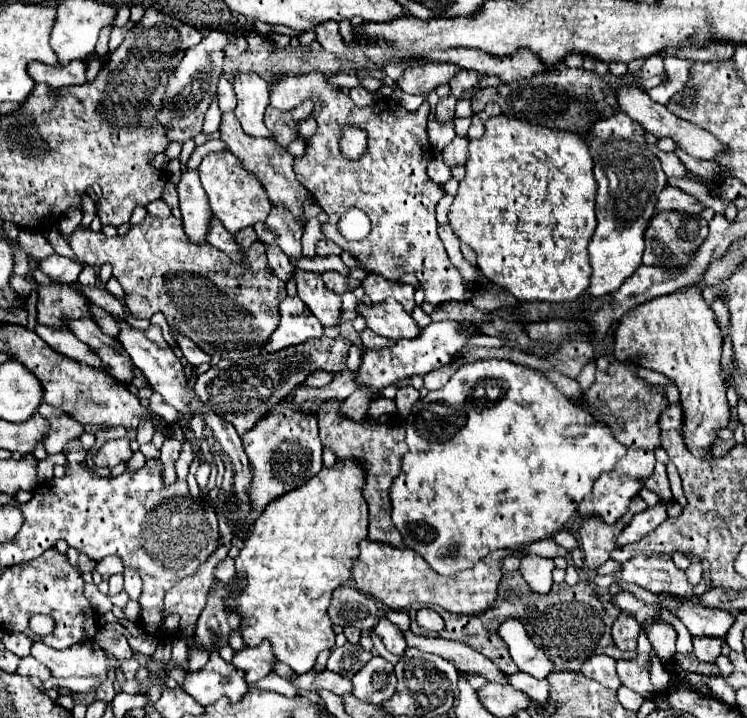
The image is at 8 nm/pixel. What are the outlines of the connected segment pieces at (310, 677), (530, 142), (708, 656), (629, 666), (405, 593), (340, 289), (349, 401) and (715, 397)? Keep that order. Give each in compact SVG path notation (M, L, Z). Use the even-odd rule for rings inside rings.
M309 671L305 675L293 675L291 683L299 689L299 691L333 691L337 695L345 695L351 693L351 681L349 679L341 679L341 675L333 675L331 671Z
M497 115L485 121L485 135L481 139L471 139L469 141L469 157L465 163L465 179L459 183L459 191L455 195L453 205L449 207L449 223L457 237L467 243L475 253L477 253L477 267L481 273L495 285L507 289L509 293L515 295L519 301L529 301L529 299L541 299L547 303L565 303L565 301L577 301L585 289L589 287L589 255L585 255L585 247L597 227L595 219L595 195L597 195L597 183L593 177L593 159L589 155L587 143L583 137L577 137L573 131L559 131L559 129L547 129L541 125L531 125L519 119L509 119L505 115Z
M693 637L693 647L697 653L697 657L701 661L715 661L721 655L721 647L725 643L725 637Z
M637 655L631 661L619 659L617 661L617 675L625 687L633 689L643 699L653 697L655 687L649 683L649 655Z
M363 539L359 543L359 557L351 567L351 575L357 583L357 589L363 593L371 593L381 599L387 607L401 611L409 609L411 603L439 605L451 613L475 615L477 611L485 611L495 603L497 585L501 581L501 559L511 555L509 551L493 551L485 559L481 559L473 569L461 571L453 577L437 575L423 559L411 549L399 549L393 545L385 545L379 541Z
M325 271L325 273L323 273L323 281L325 281L325 285L327 285L331 291L335 291L335 293L339 293L339 295L345 293L345 291L353 291L355 287L361 285L359 279L343 277L343 275L339 275L337 271Z
M357 389L353 395L349 395L345 401L341 401L341 415L345 415L351 421L361 421L367 415L371 397L367 389Z
M689 285L681 291L663 295L659 299L653 299L649 303L639 305L637 309L633 309L631 313L627 313L621 321L619 327L615 331L615 357L619 361L629 361L635 365L641 365L645 369L663 373L665 377L669 377L681 395L681 407L683 407L683 429L681 435L685 439L685 445L689 447L689 451L705 461L713 459L711 447L715 445L717 431L725 429L729 425L731 419L731 411L729 411L729 403L725 397L725 375L721 371L721 331L715 323L715 317L709 309L709 305L703 301L701 291L697 285Z

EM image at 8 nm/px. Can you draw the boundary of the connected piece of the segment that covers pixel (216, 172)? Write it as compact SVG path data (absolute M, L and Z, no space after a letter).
M219 151L219 153L205 155L197 171L201 175L201 185L207 193L213 215L217 219L221 219L221 223L225 225L225 229L231 235L235 235L237 231L241 231L269 215L271 203L269 203L267 191L263 189L259 179L255 175L251 175L231 151Z

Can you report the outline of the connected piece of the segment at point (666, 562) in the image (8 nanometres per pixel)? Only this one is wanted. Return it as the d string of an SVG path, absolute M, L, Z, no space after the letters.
M639 555L621 565L619 571L615 571L615 577L619 581L637 583L643 589L651 593L669 591L673 595L691 595L693 585L687 581L687 575L675 567L671 557L667 555Z

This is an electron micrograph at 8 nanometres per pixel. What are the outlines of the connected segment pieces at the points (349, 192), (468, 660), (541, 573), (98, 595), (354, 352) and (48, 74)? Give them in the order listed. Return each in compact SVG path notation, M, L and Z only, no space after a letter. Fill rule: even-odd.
M315 71L307 75L287 75L269 85L269 101L279 111L289 111L297 103L301 103L301 99L313 99L313 103L317 105L317 111L313 113L317 121L317 133L307 141L305 155L295 159L293 169L297 171L297 179L301 181L301 185L305 185L305 189L315 197L321 209L325 209L325 213L329 215L327 223L321 227L323 235L335 241L341 249L349 251L357 259L359 267L367 273L377 273L385 279L399 279L399 275L403 273L415 273L424 289L425 301L431 305L439 305L447 301L469 301L473 287L463 277L459 277L459 271L449 261L447 251L437 235L435 205L445 195L445 191L441 185L433 183L427 175L427 163L431 161L431 151L433 151L427 139L427 117L431 113L431 105L423 101L423 105L417 111L407 111L395 99L389 97L389 99L379 99L369 107L355 107L349 95L345 95L337 87L331 87L325 81L325 75L315 73ZM345 123L357 123L359 127L365 127L365 131L369 133L367 153L359 161L353 161L353 163L349 163L347 159L341 159L341 151L337 149L337 139ZM347 207L359 207L369 215L373 227L367 239L347 241L337 233L337 221L345 213Z
M403 631L403 635L405 635L405 641L409 647L417 647L419 651L435 653L435 655L447 659L449 663L453 663L457 669L483 675L487 681L507 683L505 675L501 671L497 671L497 667L489 659L485 659L485 655L481 655L479 651L473 651L469 645L465 647L465 643L449 641L449 639L441 639L441 637L423 637L413 631Z
M525 555L521 559L521 567L519 573L523 575L523 579L529 583L529 587L541 595L545 595L553 581L551 581L551 571L553 571L553 559L545 559L539 555Z
M85 584L83 594L90 601L93 609L97 610L98 614L105 614L113 608L113 604L108 595L101 593L98 587L94 584Z
M357 345L357 347L351 347L351 349L349 349L349 355L347 355L347 359L345 359L345 367L347 367L347 369L351 367L353 371L359 369L361 353L363 353L363 345L361 345L361 347L359 347L359 345Z
M77 59L69 65L45 65L39 61L31 61L27 65L27 73L35 83L45 83L49 89L59 91L69 85L83 85L85 83L85 61Z

